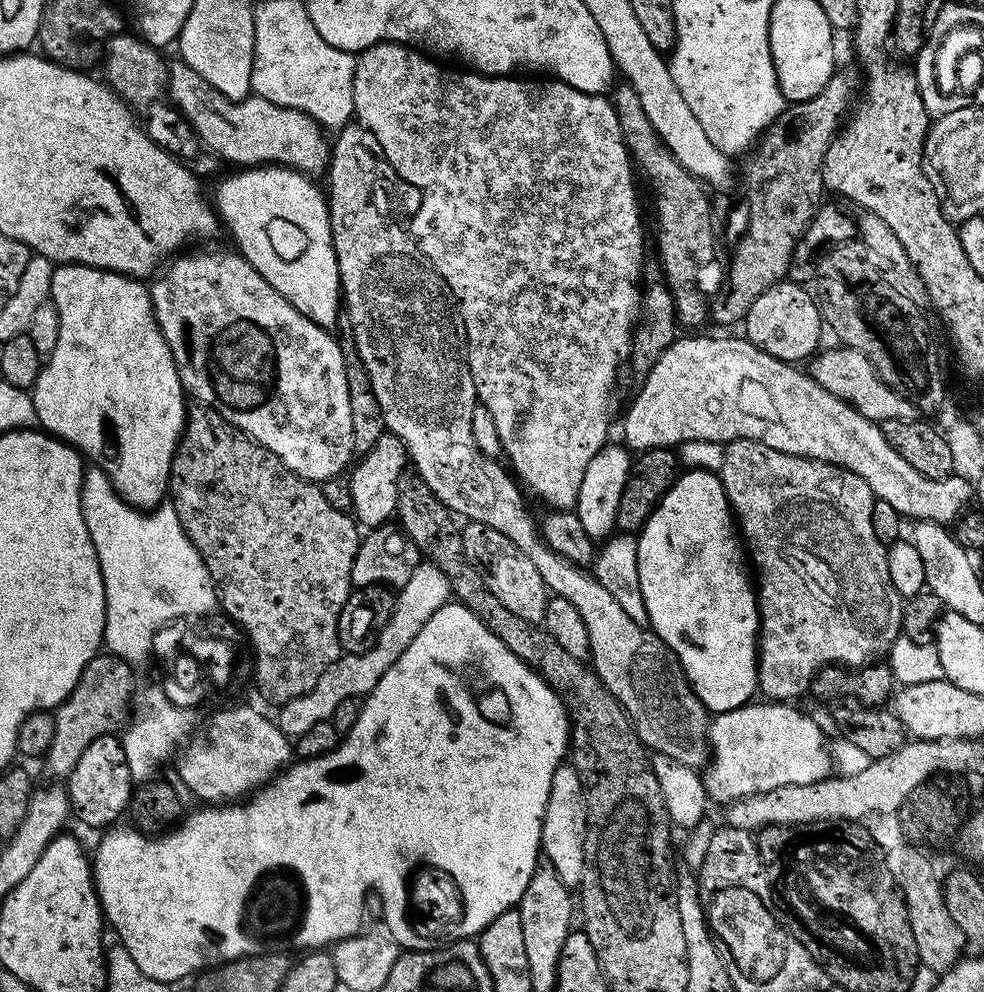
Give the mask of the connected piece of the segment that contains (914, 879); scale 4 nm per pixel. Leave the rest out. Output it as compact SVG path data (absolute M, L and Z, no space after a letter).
M896 844L884 852L884 861L890 874L900 887L900 893L908 907L910 930L914 930L914 946L918 946L921 965L937 974L943 974L961 959L962 937L954 926L944 901L944 886L941 877L936 877L936 868L916 848L908 844Z

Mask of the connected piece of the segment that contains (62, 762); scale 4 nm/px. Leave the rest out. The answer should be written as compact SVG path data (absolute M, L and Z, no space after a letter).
M97 654L84 667L82 678L78 678L74 690L54 712L54 742L50 742L50 750L42 757L42 764L48 767L49 774L54 776L52 778L67 778L74 766L78 766L82 750L86 750L94 738L119 733L129 723L132 672L133 665L111 654Z

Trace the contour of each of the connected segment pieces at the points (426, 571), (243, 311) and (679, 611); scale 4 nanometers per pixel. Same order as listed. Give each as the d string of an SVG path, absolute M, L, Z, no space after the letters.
M421 562L414 574L410 574L410 582L406 582L406 586L395 593L392 613L386 626L382 626L374 646L370 646L364 652L342 654L332 663L330 670L326 670L326 674L318 678L310 694L302 694L302 698L294 698L279 705L277 712L280 713L275 713L274 716L277 726L289 738L295 738L306 734L306 730L310 730L314 722L331 720L334 709L346 702L346 698L367 696L374 690L374 686L378 686L382 674L386 674L386 670L390 670L390 666L394 666L394 662L398 662L398 658L406 654L406 646L414 642L418 630L422 630L422 626L430 622L430 618L442 605L449 603L452 595L451 582L439 566L431 562Z
M231 251L188 252L185 256L177 255L169 259L163 265L159 275L151 281L152 313L155 314L158 326L172 351L172 357L180 375L180 384L189 397L196 396L192 398L215 408L218 414L222 414L222 418L226 418L234 426L238 426L248 436L251 436L253 440L266 446L266 450L278 454L285 468L294 470L294 474L298 474L303 480L319 482L329 480L331 476L341 475L353 463L354 453L350 430L350 390L346 390L346 366L342 358L339 339L329 329L310 322L310 318L303 316L290 301L282 298L282 294L278 294L278 290L274 290L274 286L270 286L270 282L262 278L262 274L255 272L248 260L237 251Z
M703 470L681 471L640 529L636 553L638 582L646 602L648 624L684 667L694 694L698 694L698 698L712 714L729 712L749 703L755 697L752 695L758 692L758 592L750 579L746 552L734 523L732 505L728 502L719 475Z

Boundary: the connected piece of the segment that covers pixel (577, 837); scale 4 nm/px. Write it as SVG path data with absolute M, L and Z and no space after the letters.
M571 763L561 764L558 770L554 770L554 782L550 782L550 794L546 802L544 811L544 825L540 842L543 855L547 863L551 864L552 869L562 878L562 882L569 886L579 885L582 874L584 873L584 831L586 830L586 802L584 801L584 787L578 778L575 768Z

